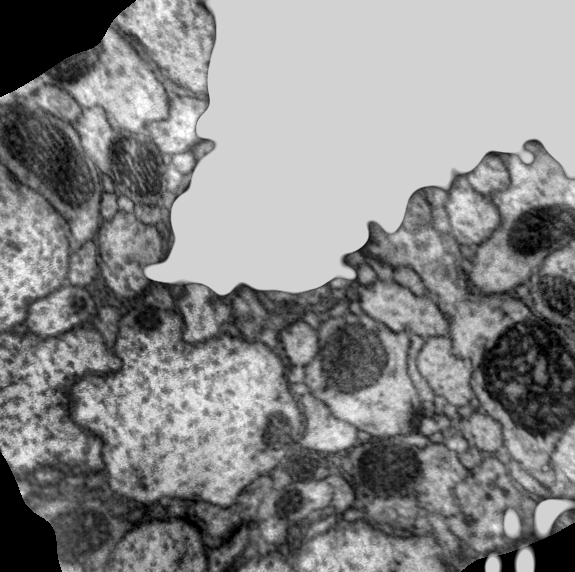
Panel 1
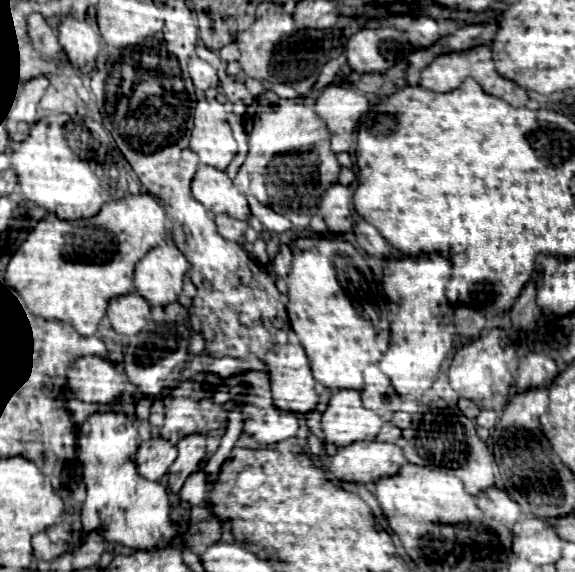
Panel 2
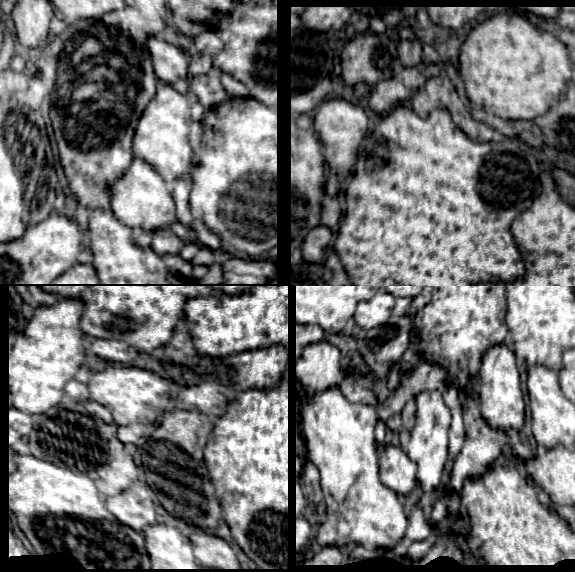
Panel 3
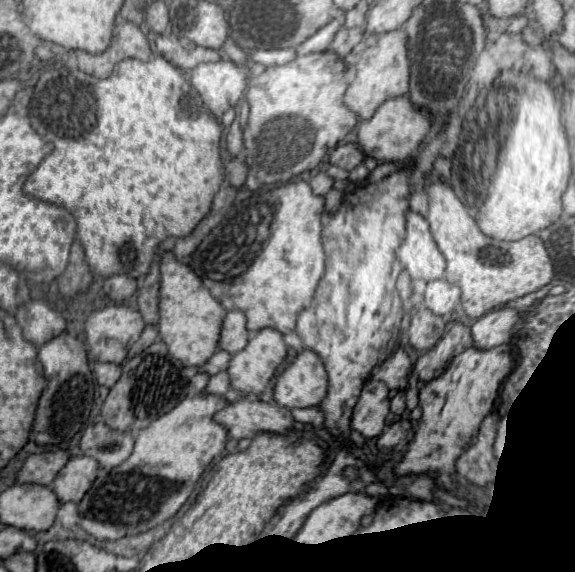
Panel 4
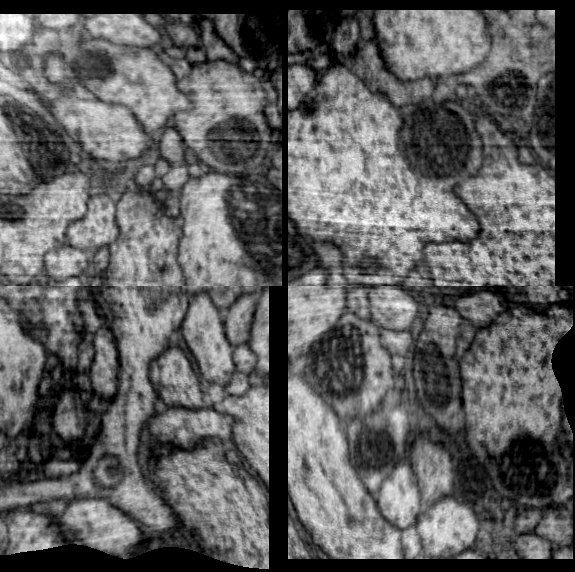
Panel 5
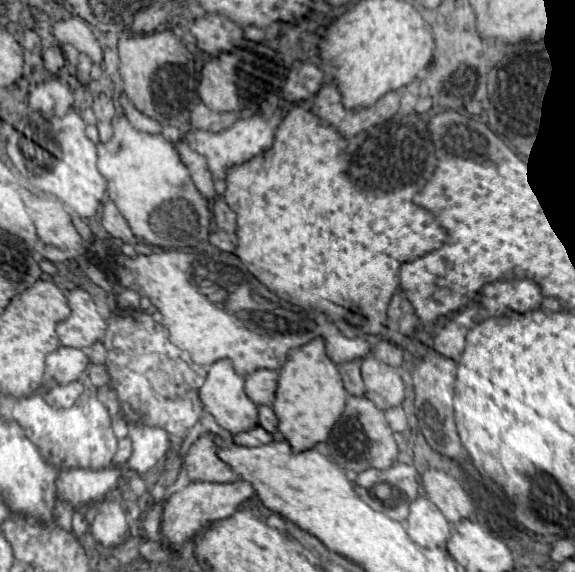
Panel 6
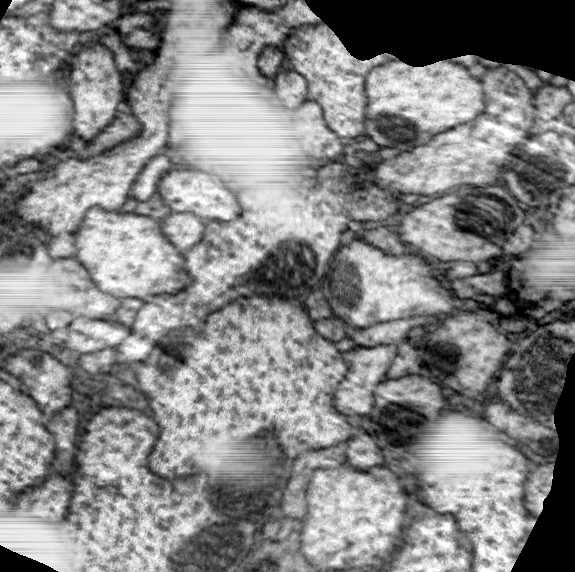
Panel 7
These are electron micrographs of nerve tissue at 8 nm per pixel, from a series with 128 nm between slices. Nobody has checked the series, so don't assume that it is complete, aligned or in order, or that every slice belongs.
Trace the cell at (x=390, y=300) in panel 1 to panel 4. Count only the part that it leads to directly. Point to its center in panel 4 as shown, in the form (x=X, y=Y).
(x=390, y=135)

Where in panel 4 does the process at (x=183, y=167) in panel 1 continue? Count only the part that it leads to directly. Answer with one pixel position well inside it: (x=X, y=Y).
(x=216, y=385)

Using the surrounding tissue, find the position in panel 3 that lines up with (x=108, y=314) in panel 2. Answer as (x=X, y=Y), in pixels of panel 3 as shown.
(x=351, y=313)

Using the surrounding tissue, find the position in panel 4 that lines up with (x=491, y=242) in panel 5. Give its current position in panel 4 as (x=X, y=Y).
(x=13, y=203)

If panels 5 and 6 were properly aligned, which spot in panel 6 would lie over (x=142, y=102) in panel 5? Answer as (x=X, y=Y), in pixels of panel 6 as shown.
(x=78, y=189)

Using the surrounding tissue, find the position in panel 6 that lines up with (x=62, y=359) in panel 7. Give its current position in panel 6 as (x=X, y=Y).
(x=414, y=392)

